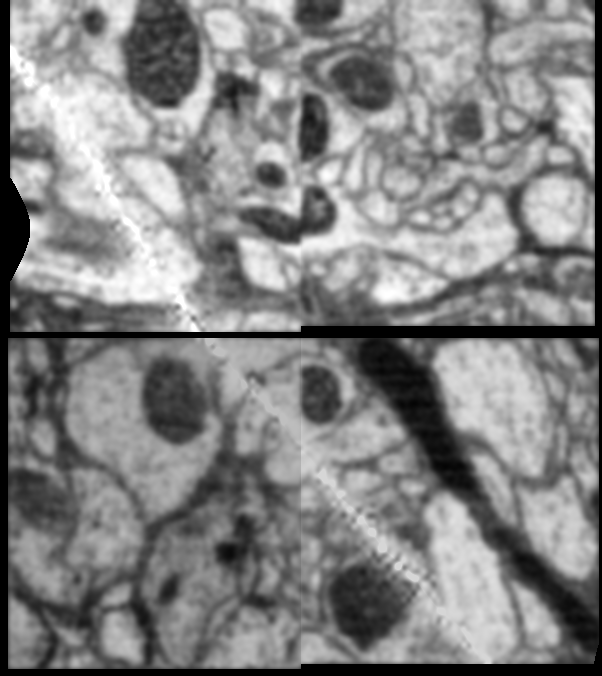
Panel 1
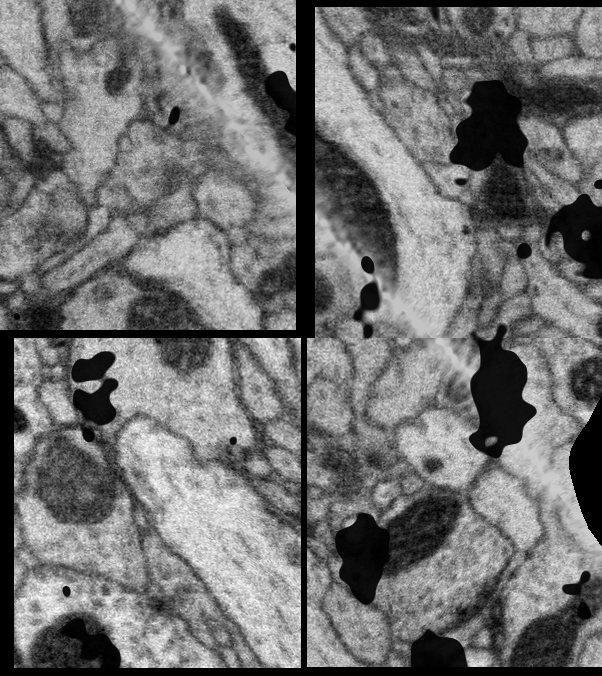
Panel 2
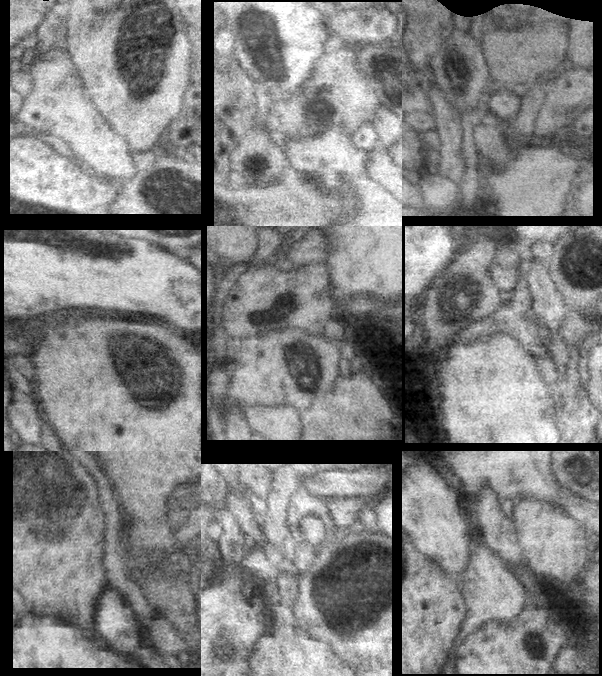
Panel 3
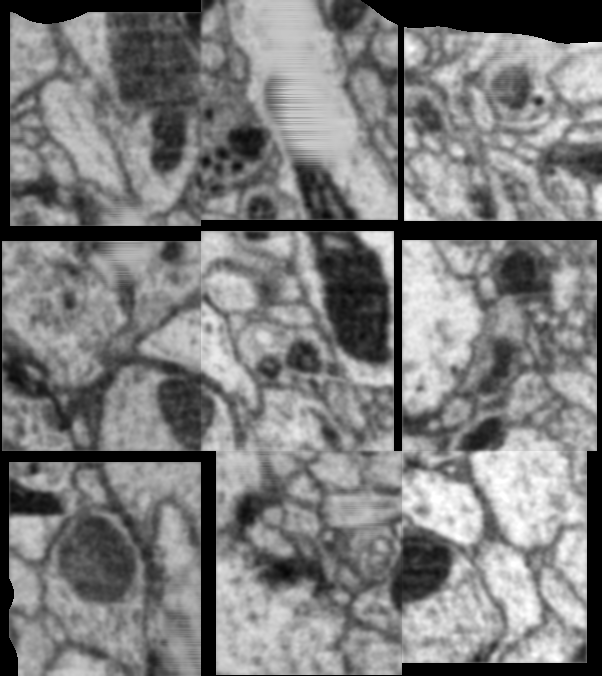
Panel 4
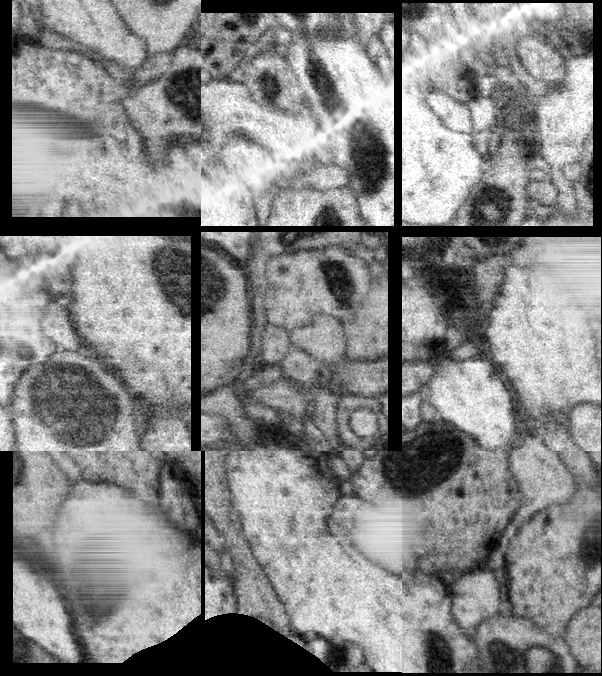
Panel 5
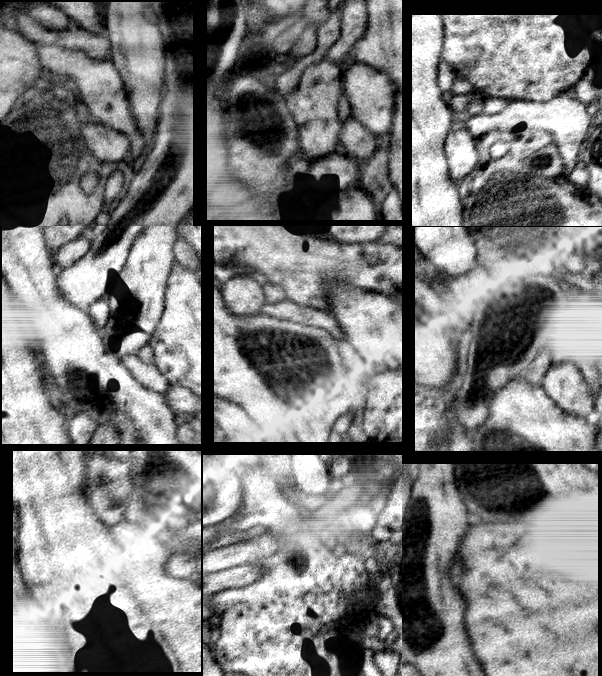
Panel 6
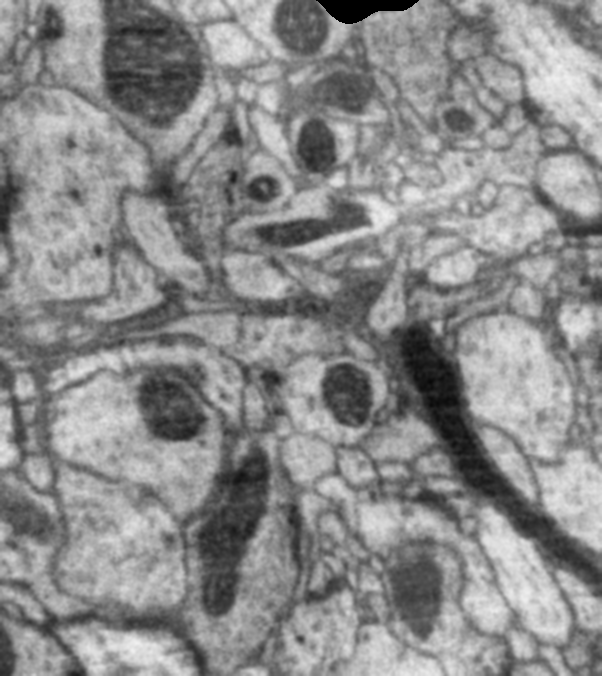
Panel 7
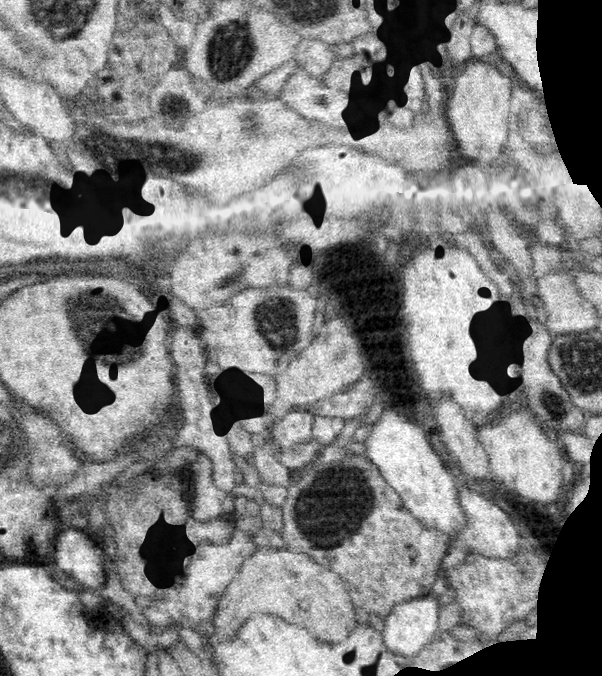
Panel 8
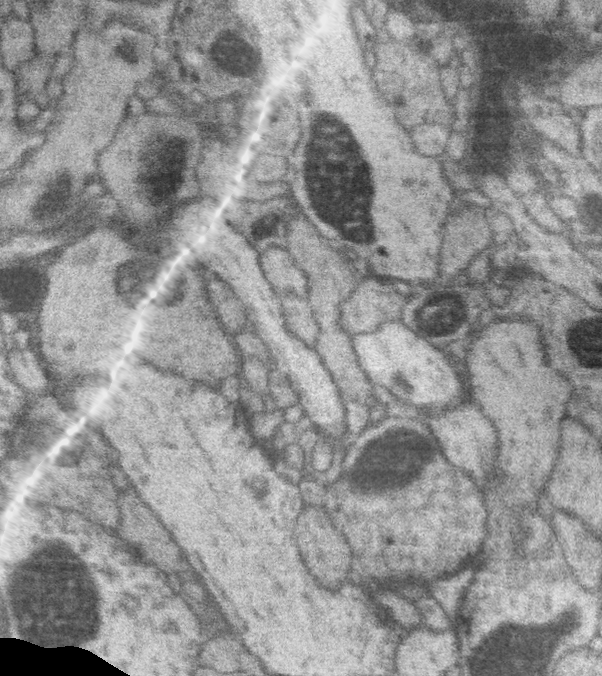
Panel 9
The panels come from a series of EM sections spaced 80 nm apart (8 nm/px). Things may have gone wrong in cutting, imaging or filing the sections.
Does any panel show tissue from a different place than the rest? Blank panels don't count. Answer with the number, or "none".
6

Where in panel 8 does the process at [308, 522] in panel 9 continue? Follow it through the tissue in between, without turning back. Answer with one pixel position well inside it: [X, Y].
[290, 582]

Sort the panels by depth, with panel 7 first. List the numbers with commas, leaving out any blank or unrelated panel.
7, 1, 8, 3, 5, 4, 2, 9

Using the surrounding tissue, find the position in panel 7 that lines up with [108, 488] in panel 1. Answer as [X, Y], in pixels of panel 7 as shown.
[119, 502]

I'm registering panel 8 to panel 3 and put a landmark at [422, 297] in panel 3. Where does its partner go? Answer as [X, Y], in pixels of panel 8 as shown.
[396, 213]

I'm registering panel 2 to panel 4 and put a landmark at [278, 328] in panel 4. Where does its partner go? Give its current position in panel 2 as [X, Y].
[280, 242]

